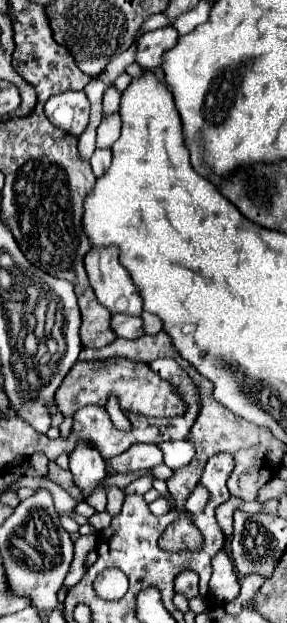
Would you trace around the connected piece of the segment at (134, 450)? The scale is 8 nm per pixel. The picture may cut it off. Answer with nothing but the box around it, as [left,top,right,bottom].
[107,443,163,474]

